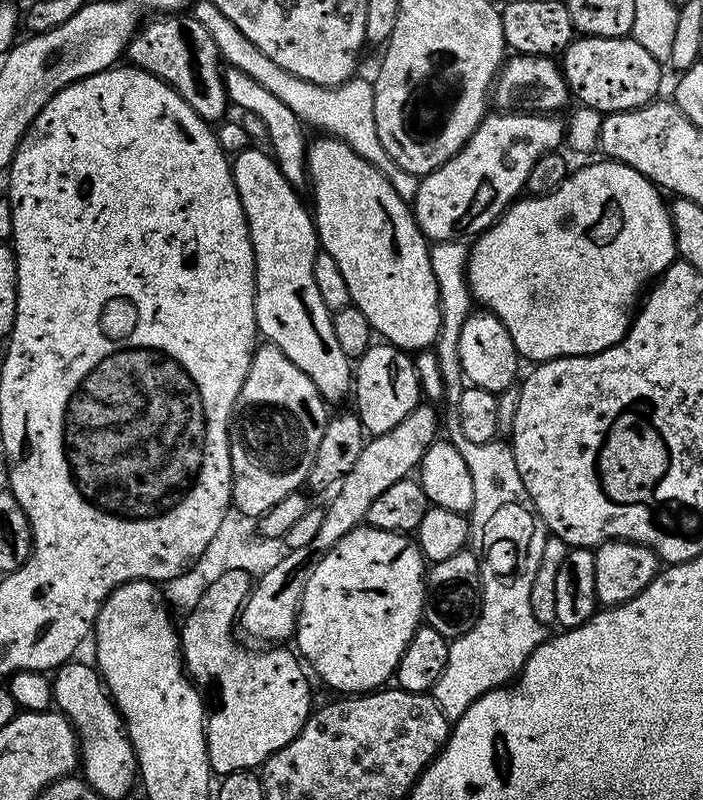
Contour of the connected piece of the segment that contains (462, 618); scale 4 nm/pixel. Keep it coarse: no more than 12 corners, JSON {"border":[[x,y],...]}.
{"border":[[480,558],[426,572],[423,623],[449,642],[480,617]]}

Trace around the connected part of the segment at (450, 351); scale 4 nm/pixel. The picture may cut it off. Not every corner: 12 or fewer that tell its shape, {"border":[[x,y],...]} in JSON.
{"border":[[464,242],[433,244],[440,337],[444,400],[466,387],[458,337],[474,311]]}

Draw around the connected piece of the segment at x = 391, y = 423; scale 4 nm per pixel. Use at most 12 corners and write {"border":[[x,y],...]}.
{"border":[[373,342],[354,364],[365,433],[394,430],[421,403],[413,357]]}

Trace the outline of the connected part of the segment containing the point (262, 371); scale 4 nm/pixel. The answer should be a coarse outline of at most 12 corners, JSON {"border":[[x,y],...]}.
{"border":[[276,344],[228,424],[232,502],[259,518],[307,481],[330,419]]}

